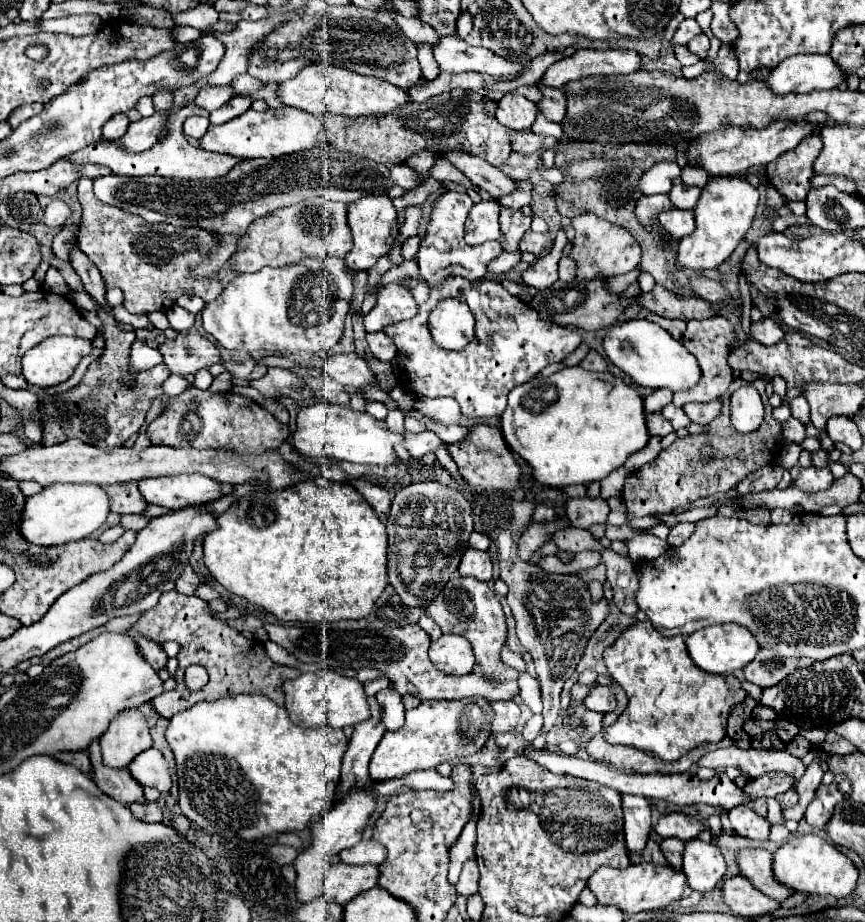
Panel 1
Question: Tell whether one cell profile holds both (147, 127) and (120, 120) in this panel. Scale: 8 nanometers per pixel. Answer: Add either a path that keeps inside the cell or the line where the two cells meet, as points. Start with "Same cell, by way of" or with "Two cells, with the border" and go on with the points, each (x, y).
Two cells, with the border (103, 137), (107, 139), (121, 138), (126, 133), (126, 130), (128, 130), (131, 124)

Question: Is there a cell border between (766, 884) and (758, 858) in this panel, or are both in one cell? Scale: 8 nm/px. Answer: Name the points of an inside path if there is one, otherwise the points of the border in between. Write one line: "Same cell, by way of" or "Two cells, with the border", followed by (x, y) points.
Same cell, by way of (765, 871)

